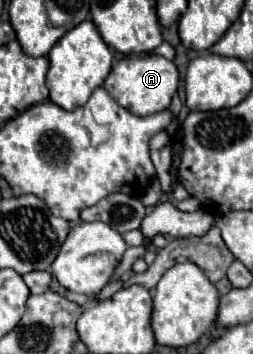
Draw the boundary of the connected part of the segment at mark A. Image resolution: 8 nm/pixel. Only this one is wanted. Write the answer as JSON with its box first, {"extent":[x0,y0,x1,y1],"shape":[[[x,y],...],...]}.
{"extent":[103,55,179,117],"shape":[[[161,55],[125,57],[113,65],[103,87],[121,107],[127,107],[127,111],[145,117],[145,115],[165,111],[169,107],[169,103],[179,87],[179,71],[173,61],[169,61]]]}

